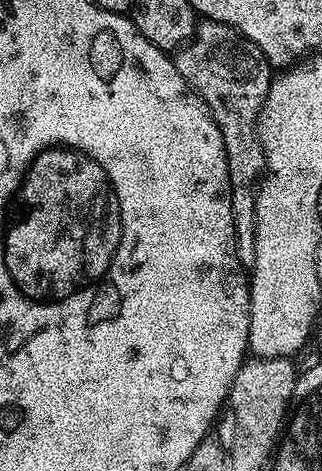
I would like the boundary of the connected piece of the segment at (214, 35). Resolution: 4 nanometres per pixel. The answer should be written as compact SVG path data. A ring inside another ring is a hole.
M203 20L190 41L173 56L181 78L211 111L217 130L225 142L225 154L231 183L231 209L235 227L235 249L244 269L255 267L255 198L267 170L263 144L257 138L259 112L271 89L273 69L256 44L234 32L227 24Z

